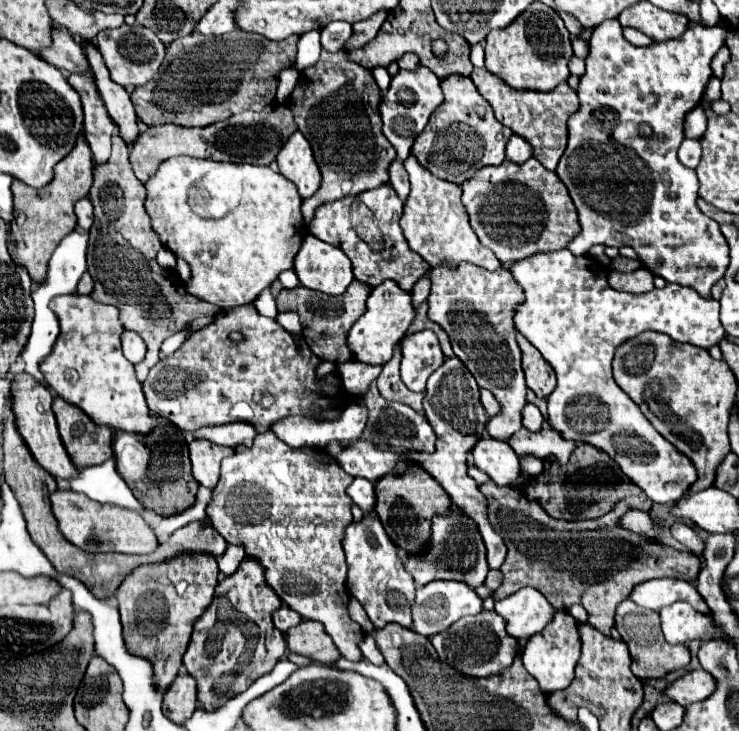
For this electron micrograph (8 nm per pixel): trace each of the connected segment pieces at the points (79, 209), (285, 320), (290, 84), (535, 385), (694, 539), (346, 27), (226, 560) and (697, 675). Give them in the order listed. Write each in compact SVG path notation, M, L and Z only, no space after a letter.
M80 199L76 205L74 205L74 213L78 217L78 227L88 231L92 227L92 203L90 199Z
M280 313L280 315L276 317L276 321L278 321L288 333L292 333L294 337L298 337L298 333L302 333L302 325L300 325L296 313Z
M286 67L286 69L282 69L278 73L278 93L276 93L278 103L286 103L288 101L288 95L296 87L298 77L300 77L300 73L298 73L296 67Z
M518 333L518 345L522 349L522 367L526 373L528 387L536 393L536 397L548 397L556 387L556 375L552 365L546 363L546 359L540 355L534 345Z
M674 523L674 525L670 527L670 531L672 531L672 535L674 535L682 545L686 545L688 549L692 549L696 555L700 555L700 551L704 549L704 543L700 541L698 533L692 531L690 527L686 527L684 523Z
M336 21L336 23L328 23L328 27L322 29L320 33L320 41L322 41L322 47L336 53L344 47L344 43L350 39L352 35L352 25L350 23L344 23L344 21Z
M230 545L226 549L226 553L218 559L218 569L222 575L232 575L236 573L240 561L244 559L244 549L242 547L236 547L236 545Z
M698 669L698 671L690 671L684 677L676 679L666 689L666 695L672 701L680 703L682 707L688 707L688 705L692 705L696 701L708 699L714 691L716 691L716 679L708 671Z

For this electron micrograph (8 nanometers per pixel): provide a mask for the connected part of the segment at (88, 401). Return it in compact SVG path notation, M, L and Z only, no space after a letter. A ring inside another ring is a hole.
M60 295L52 299L50 309L60 323L60 335L52 353L40 363L48 387L70 405L82 409L96 425L148 435L158 423L146 407L142 385L136 379L134 365L122 355L120 337L124 325L114 305L96 303L90 295Z

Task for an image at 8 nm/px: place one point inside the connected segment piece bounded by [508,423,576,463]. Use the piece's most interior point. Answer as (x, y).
(545, 442)

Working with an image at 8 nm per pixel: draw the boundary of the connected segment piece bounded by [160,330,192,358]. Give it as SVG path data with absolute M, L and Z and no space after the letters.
M182 330L174 335L170 336L163 342L160 350L160 357L164 358L165 356L171 355L190 337L192 333L186 330Z

